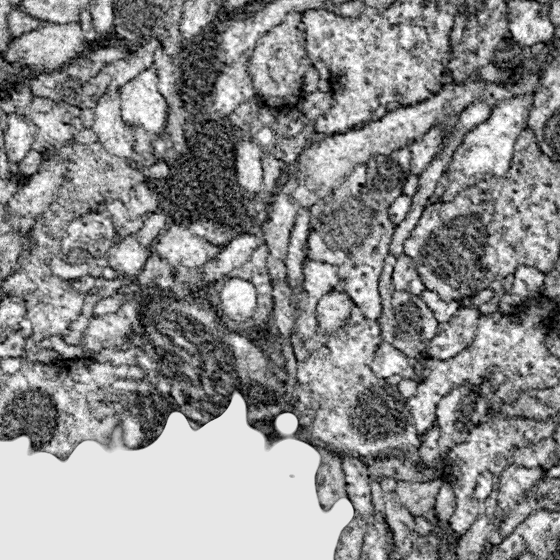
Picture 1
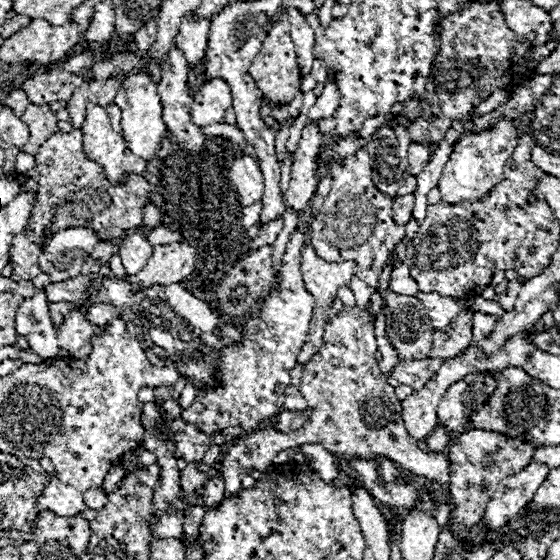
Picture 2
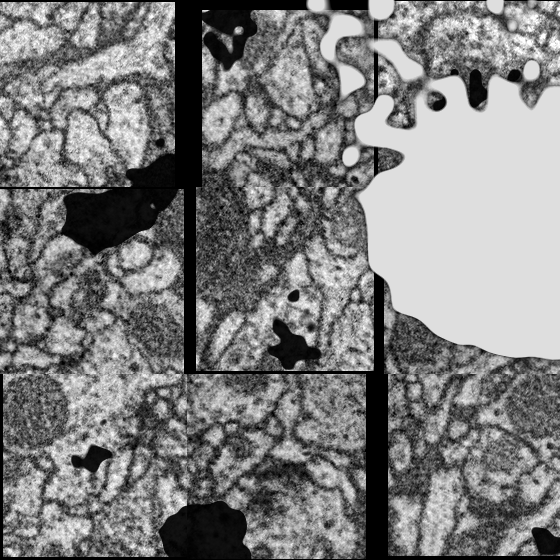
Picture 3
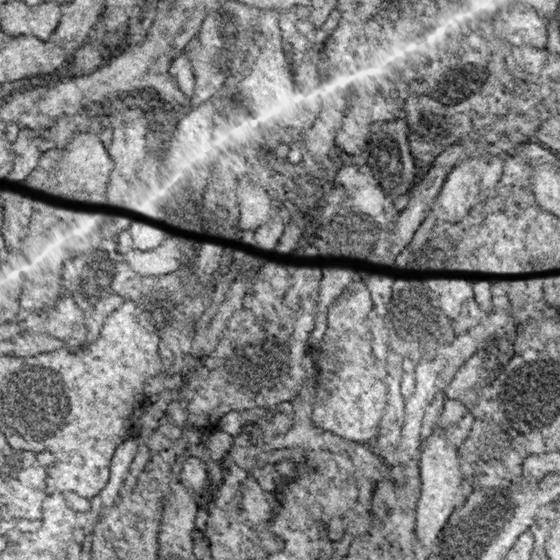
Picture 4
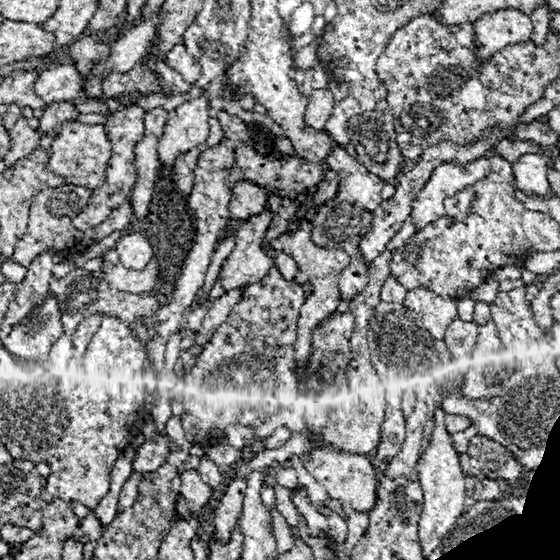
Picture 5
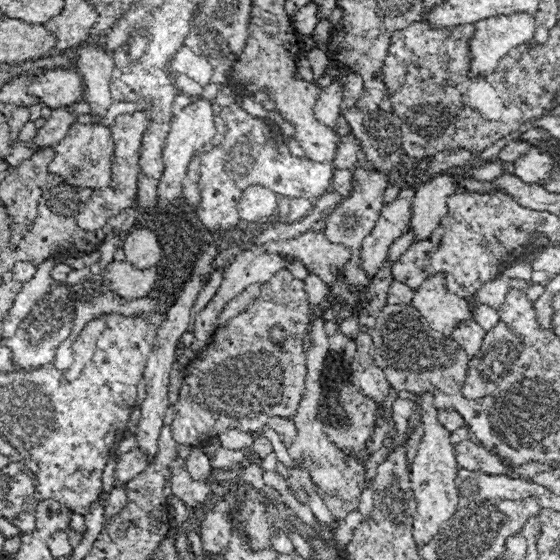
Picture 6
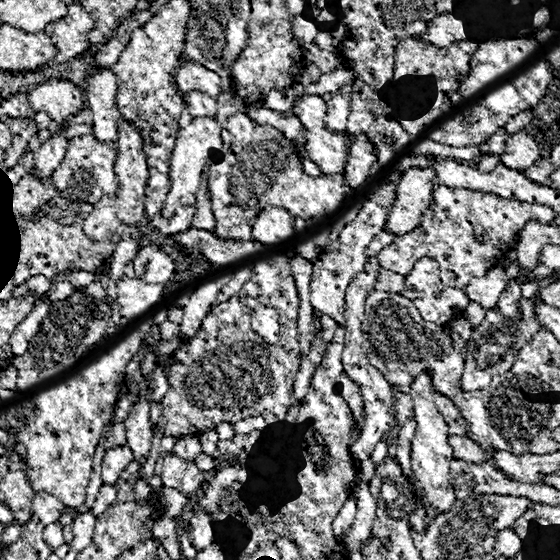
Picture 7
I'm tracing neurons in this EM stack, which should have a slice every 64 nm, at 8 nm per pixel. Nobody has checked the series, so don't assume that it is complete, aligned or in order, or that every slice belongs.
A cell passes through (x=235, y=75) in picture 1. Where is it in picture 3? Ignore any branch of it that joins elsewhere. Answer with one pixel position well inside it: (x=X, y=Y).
(x=215, y=124)

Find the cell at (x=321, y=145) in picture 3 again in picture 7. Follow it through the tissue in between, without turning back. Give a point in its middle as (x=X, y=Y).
(x=338, y=107)

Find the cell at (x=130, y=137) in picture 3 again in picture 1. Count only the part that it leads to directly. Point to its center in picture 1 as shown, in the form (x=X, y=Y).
(x=142, y=105)

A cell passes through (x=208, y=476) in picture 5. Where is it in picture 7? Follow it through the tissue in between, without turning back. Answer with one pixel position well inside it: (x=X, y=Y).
(x=188, y=448)

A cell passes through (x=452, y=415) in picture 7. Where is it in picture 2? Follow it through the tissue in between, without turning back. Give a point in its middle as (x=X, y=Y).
(x=439, y=439)

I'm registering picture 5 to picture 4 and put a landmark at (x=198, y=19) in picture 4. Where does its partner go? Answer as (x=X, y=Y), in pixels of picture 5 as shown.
(x=197, y=6)

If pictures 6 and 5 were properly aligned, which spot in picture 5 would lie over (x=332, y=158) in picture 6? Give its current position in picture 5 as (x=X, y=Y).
(x=324, y=158)

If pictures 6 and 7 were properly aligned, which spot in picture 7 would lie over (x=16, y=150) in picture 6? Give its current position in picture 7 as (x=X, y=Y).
(x=22, y=159)

